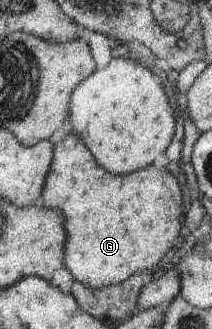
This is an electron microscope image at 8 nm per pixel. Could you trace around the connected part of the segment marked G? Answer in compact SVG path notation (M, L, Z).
M70 131L55 146L55 160L47 178L43 199L44 206L54 210L62 208L68 212L68 216L72 216L68 220L68 268L72 268L76 278L84 280L84 284L90 288L114 286L130 279L136 272L153 270L174 246L173 241L180 231L180 216L183 214L180 182L166 168L158 170L156 166L148 166L128 176L114 176L96 164L92 150L78 134Z

